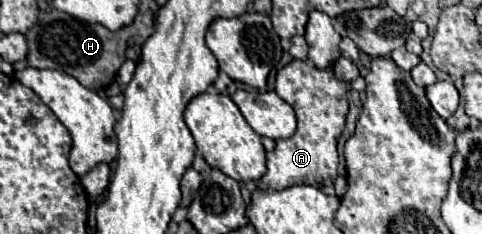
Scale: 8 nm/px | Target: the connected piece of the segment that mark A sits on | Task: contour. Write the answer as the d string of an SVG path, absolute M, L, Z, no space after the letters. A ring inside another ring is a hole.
M292 60L276 74L276 94L294 108L298 126L290 138L276 140L276 148L266 154L268 172L260 178L270 190L284 190L294 184L308 184L314 188L332 186L338 172L338 138L346 124L348 100L346 82L334 76L334 64L326 70L316 68L308 60Z

